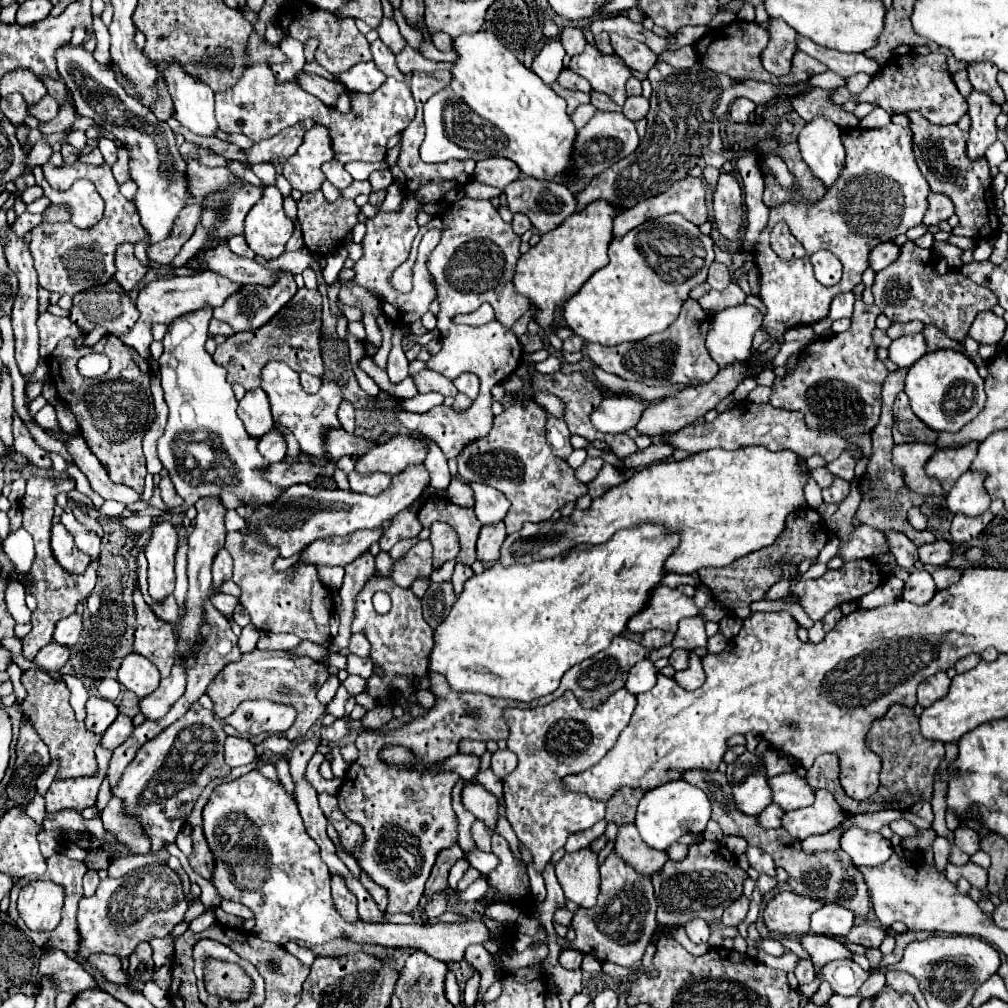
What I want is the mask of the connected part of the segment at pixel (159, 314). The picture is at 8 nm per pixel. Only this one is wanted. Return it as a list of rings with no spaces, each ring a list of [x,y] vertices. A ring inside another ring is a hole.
[[[204,270],[202,274],[196,274],[196,276],[174,276],[174,278],[160,278],[160,280],[152,280],[150,284],[142,286],[140,292],[138,292],[138,298],[136,298],[136,308],[140,312],[140,318],[138,318],[131,332],[128,334],[121,334],[118,336],[120,340],[127,346],[130,346],[144,358],[150,358],[150,344],[152,344],[152,326],[156,322],[162,322],[162,324],[170,324],[170,320],[174,320],[176,316],[180,314],[186,314],[186,312],[192,312],[196,308],[202,308],[204,304],[210,304],[210,306],[220,306],[224,304],[224,300],[236,292],[236,288],[240,288],[238,284],[230,282],[228,278],[212,272],[212,270]]]

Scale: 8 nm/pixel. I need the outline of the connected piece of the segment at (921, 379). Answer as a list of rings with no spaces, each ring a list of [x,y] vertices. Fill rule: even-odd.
[[[936,350],[924,354],[906,376],[906,394],[914,414],[936,432],[958,432],[984,408],[984,380],[976,364],[958,350]]]

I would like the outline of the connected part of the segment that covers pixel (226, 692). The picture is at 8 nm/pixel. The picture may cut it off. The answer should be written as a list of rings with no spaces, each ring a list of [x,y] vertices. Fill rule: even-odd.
[[[254,648],[248,654],[242,654],[242,660],[238,662],[230,662],[220,676],[216,676],[216,680],[208,686],[208,696],[214,702],[214,714],[216,718],[226,718],[230,716],[240,702],[244,700],[254,700],[254,698],[268,698],[272,702],[278,704],[288,704],[296,710],[296,720],[294,724],[286,730],[280,732],[276,736],[288,738],[288,740],[300,740],[306,736],[306,732],[314,726],[314,722],[322,716],[324,706],[316,700],[316,692],[320,688],[320,684],[328,678],[328,668],[326,664],[318,664],[316,660],[308,658],[308,656],[298,656],[298,654],[290,654],[290,652],[282,652],[282,650],[272,650],[272,652],[264,652]],[[280,686],[288,686],[294,690],[292,696],[282,696],[280,694]]]

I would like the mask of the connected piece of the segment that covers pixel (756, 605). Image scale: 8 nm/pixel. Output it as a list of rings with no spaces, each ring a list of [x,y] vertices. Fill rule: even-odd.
[[[785,597],[778,600],[760,600],[753,602],[750,605],[752,613],[754,612],[789,612],[797,621],[800,626],[809,629],[813,626],[814,622],[809,618],[801,605],[793,597]]]

